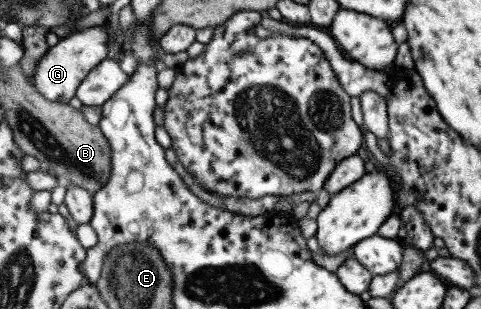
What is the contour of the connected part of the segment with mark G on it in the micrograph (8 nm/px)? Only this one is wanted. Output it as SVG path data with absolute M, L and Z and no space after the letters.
M95 25L72 32L60 39L56 46L49 51L41 60L37 61L36 73L34 74L34 86L47 99L60 103L67 103L76 96L78 84L87 76L90 70L99 65L107 58L107 39L109 33L101 25Z

